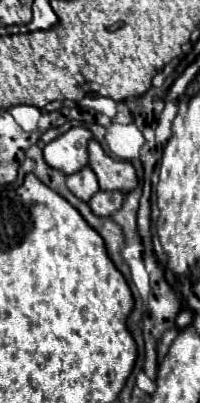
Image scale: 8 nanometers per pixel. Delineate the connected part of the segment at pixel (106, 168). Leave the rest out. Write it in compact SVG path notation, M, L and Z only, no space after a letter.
M97 140L89 142L89 164L97 174L101 190L121 190L127 194L139 184L135 166L107 156Z

